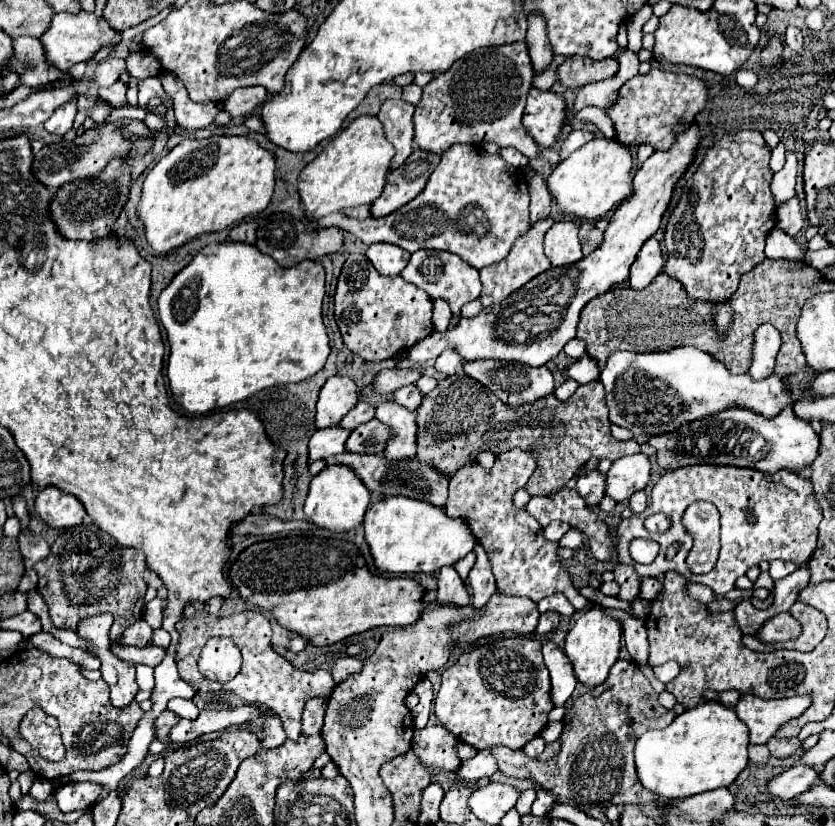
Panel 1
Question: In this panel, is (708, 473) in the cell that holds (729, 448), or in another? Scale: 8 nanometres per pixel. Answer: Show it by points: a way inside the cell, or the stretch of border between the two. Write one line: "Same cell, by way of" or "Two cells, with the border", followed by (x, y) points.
Two cells, with the border (667, 471), (700, 463), (715, 463), (752, 468), (770, 475), (775, 475), (783, 470), (797, 473)

